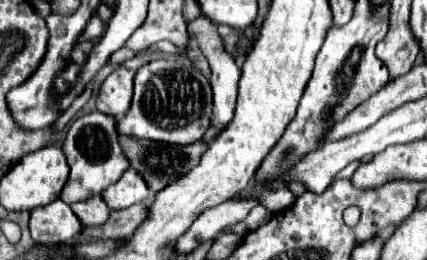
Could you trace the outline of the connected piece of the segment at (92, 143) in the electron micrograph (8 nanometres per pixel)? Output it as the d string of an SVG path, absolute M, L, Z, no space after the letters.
M99 111L87 113L73 121L73 125L69 127L67 137L63 141L63 153L67 157L71 173L61 191L61 199L69 205L89 199L91 195L101 195L109 185L117 183L121 179L121 175L129 169L129 161L123 155L123 149L117 141L115 119L111 119L109 115L103 115Z

